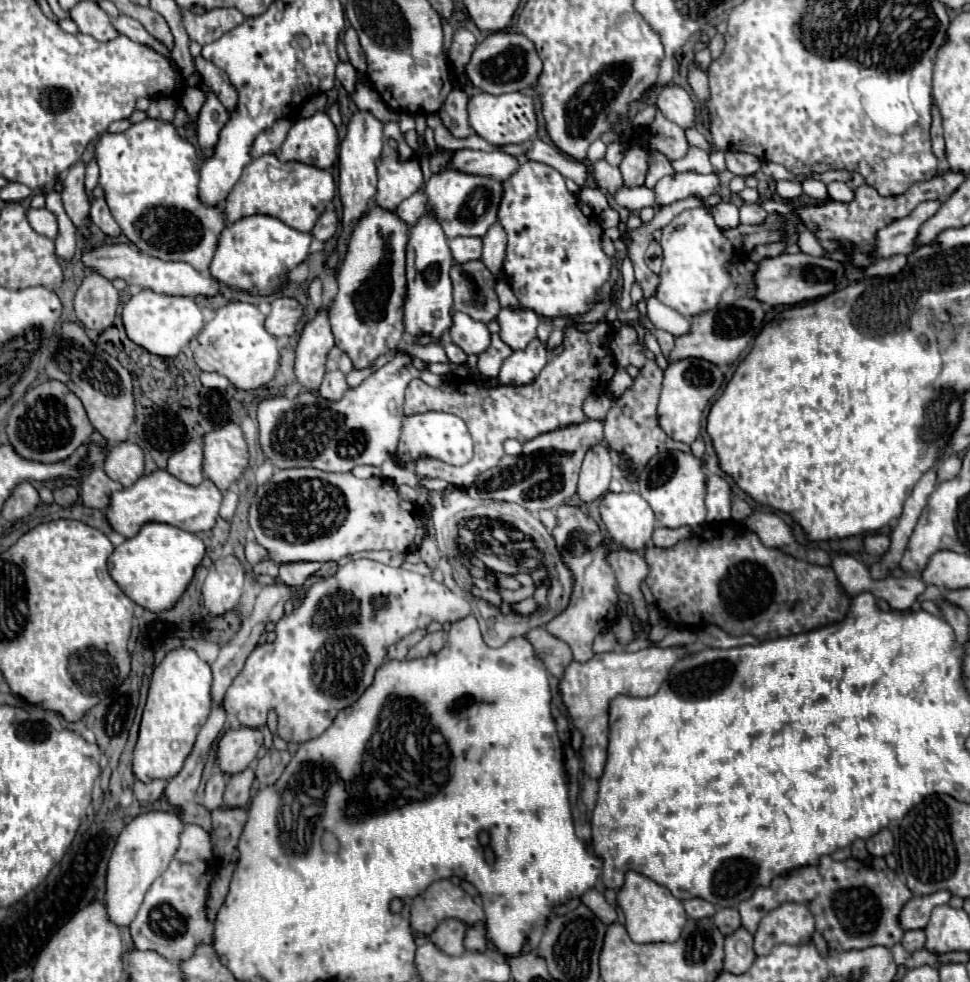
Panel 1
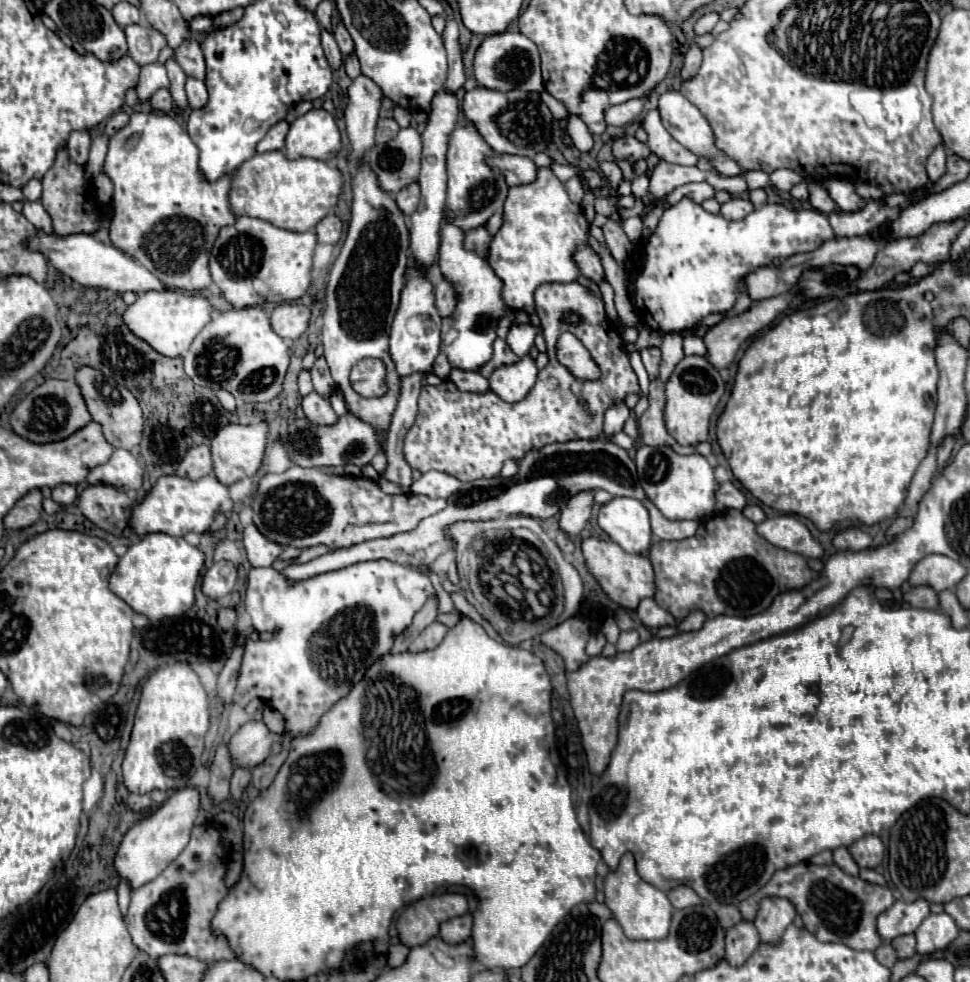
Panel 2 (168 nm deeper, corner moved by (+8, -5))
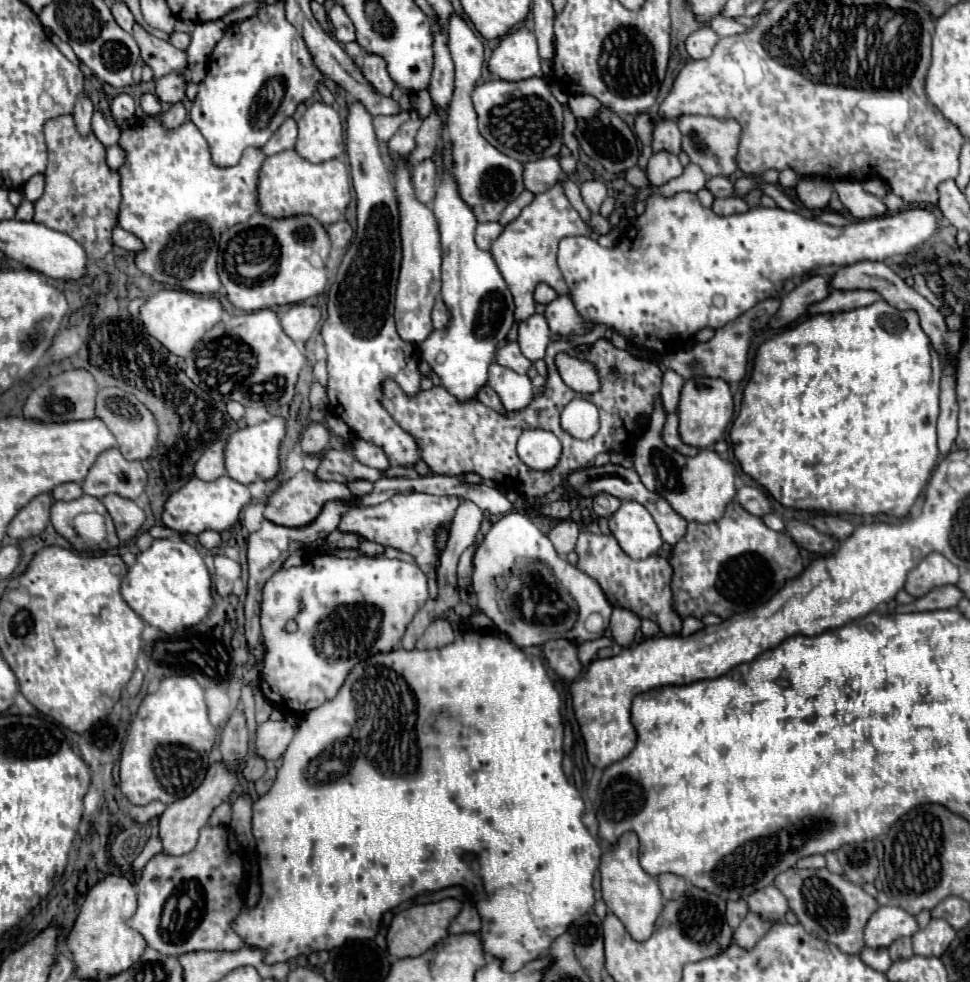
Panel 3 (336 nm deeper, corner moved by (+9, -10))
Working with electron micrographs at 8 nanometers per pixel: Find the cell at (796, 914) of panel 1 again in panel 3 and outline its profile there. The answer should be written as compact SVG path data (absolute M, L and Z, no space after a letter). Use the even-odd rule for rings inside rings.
M766 886L762 890L752 892L748 896L748 906L752 912L770 920L782 920L784 914L788 912L788 902L784 894L774 886Z

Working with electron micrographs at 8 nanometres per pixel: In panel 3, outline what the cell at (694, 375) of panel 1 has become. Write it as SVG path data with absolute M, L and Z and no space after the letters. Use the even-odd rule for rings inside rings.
M692 378L692 382L684 384L682 394L680 394L680 404L678 404L678 418L680 418L680 438L686 444L696 446L696 448L714 446L724 434L732 416L734 416L734 400L724 380Z

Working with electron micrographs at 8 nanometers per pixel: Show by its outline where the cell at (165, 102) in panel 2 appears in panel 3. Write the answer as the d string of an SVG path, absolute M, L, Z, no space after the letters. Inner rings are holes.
M172 72L172 74L166 74L164 78L156 80L156 96L162 100L162 102L182 102L186 98L186 80L184 80L184 74L182 72Z

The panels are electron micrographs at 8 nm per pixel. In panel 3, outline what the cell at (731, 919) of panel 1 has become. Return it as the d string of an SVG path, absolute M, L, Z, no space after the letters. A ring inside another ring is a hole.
M730 900L728 902L728 910L726 910L726 918L728 918L728 924L732 926L732 928L738 928L740 926L740 922L744 920L744 916L748 914L748 904L746 904L746 900Z

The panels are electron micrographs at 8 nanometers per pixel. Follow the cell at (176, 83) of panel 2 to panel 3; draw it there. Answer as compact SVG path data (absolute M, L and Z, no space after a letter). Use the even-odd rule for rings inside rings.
M174 104L174 106L172 106L166 114L162 114L158 120L160 120L160 124L162 124L164 128L168 128L168 130L178 128L178 126L186 120L186 110L184 110L182 104Z

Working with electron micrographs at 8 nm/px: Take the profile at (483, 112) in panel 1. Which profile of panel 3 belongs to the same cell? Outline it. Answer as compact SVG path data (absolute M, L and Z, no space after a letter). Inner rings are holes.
M526 78L520 82L490 80L478 84L472 92L478 114L480 134L502 154L520 162L532 162L560 154L562 148L562 104L552 96L544 78Z

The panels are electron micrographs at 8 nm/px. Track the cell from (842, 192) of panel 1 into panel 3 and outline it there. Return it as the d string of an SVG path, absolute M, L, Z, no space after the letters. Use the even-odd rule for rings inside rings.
M838 180L834 182L834 190L838 192L844 208L848 208L850 214L858 220L884 216L888 212L886 204L874 194L866 192L858 180Z

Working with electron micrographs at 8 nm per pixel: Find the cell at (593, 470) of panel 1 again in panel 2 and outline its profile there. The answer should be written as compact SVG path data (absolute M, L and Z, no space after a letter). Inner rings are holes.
M579 491L577 495L573 495L565 509L561 511L561 519L559 519L559 527L561 531L565 531L571 539L577 537L581 533L581 529L585 527L585 523L589 521L591 509L593 509L593 491Z

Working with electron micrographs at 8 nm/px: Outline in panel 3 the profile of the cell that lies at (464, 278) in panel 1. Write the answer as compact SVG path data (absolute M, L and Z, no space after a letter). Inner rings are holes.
M438 298L434 304L434 310L432 310L432 326L434 326L434 330L440 330L446 324L448 324L448 310L446 310L442 298Z

